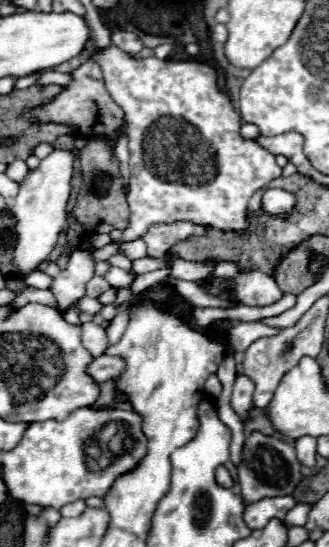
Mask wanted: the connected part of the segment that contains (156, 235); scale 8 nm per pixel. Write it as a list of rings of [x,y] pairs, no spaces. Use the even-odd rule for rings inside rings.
[[[188,222],[152,224],[142,240],[148,246],[148,256],[150,258],[166,258],[166,252],[168,252],[168,248],[172,248],[172,244],[176,244],[180,240],[186,240],[188,236],[200,236],[204,232],[206,232],[204,226],[188,224]]]

